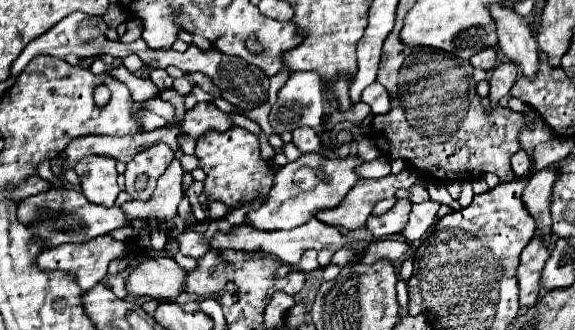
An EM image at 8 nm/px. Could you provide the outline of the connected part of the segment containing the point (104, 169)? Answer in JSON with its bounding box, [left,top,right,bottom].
[74,155,120,207]

